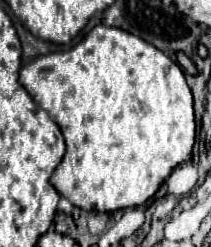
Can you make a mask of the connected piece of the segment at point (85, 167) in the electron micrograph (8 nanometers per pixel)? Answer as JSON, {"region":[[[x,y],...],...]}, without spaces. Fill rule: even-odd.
{"region":[[[93,27],[73,49],[41,55],[25,65],[19,83],[63,131],[67,153],[51,183],[75,207],[117,211],[143,205],[177,165],[191,159],[195,117],[183,69],[123,29]]]}

